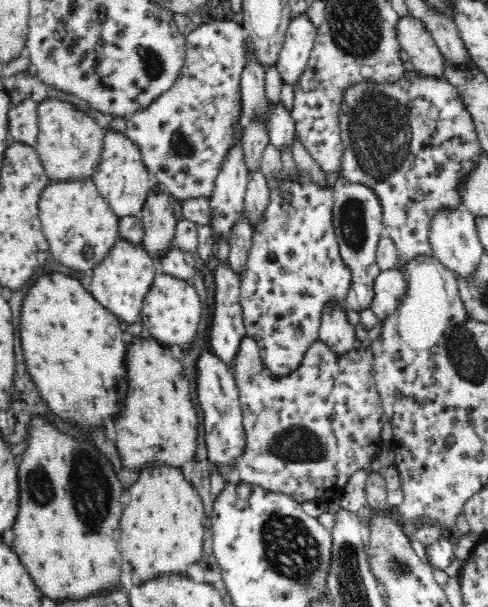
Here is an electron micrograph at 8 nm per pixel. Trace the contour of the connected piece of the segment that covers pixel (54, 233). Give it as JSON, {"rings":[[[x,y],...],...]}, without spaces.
{"rings":[[[91,179],[85,182],[49,183],[41,195],[39,217],[54,260],[77,273],[93,271],[120,238],[119,218],[99,195]]]}

